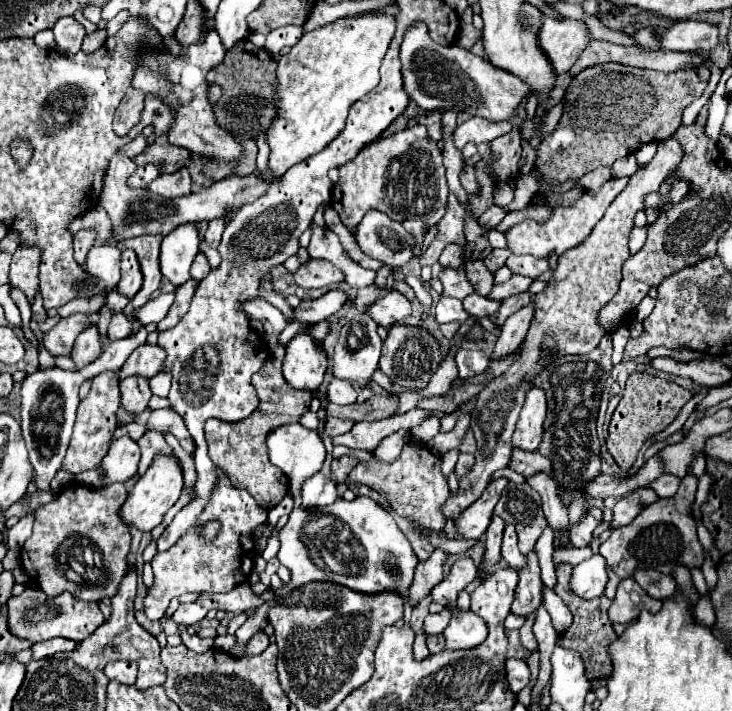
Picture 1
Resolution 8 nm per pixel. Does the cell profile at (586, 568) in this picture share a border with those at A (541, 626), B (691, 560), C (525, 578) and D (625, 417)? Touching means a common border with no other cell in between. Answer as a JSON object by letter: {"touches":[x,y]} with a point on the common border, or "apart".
{"A":"apart","B":{"touches":[605,570]},"C":"apart","D":"apart"}

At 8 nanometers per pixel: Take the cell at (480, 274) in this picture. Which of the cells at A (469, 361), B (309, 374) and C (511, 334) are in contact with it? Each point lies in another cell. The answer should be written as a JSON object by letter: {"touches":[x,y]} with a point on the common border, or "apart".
{"A":"apart","B":"apart","C":"apart"}

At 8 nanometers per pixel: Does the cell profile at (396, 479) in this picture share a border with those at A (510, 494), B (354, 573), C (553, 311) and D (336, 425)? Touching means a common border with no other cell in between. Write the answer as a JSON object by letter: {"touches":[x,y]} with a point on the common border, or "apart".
{"A":"apart","B":{"touches":[392,513]},"C":{"touches":[442,504]},"D":"apart"}

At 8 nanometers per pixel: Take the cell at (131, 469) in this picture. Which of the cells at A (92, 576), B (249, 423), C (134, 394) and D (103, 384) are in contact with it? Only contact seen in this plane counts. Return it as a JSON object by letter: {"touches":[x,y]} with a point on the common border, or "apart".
{"A":{"touches":[113,483]},"B":"apart","C":"apart","D":{"touches":[107,451]}}

